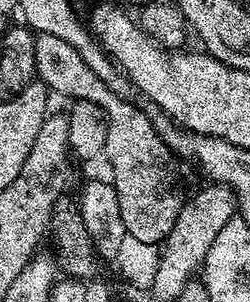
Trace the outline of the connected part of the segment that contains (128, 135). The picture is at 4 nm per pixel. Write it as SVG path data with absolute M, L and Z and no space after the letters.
M39 34L35 39L35 79L45 84L49 93L69 96L69 101L94 102L108 119L106 146L102 156L103 159L108 159L108 168L112 171L110 183L118 194L122 226L126 226L128 235L138 238L142 243L163 245L170 230L174 230L174 222L178 222L185 197L180 196L180 180L176 177L177 161L174 153L160 137L153 119L130 104L129 99L111 92L102 78L98 78L98 74L94 74L90 66L86 66L86 62L70 46L70 42L65 42L54 34Z

